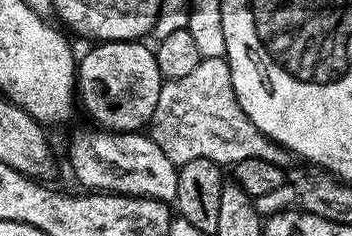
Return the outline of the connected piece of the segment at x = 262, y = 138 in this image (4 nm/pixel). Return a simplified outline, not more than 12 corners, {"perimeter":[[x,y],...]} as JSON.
{"perimeter":[[224,58],[162,81],[147,133],[177,168],[289,151],[259,132]]}

